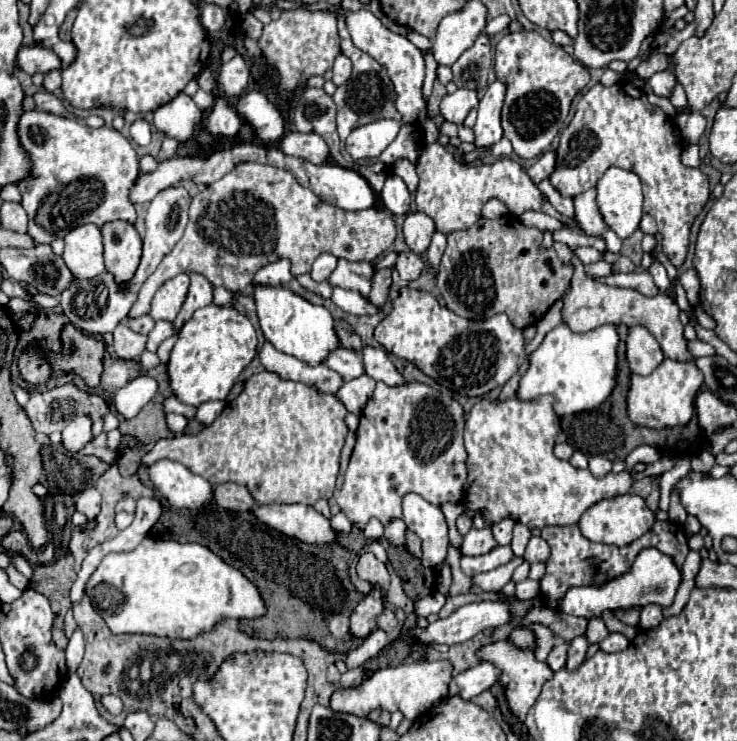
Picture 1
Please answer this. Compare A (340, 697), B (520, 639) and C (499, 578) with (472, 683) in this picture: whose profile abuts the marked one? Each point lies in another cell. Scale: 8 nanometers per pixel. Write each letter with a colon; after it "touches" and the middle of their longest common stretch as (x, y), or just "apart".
A: touches (448, 685)
B: apart
C: apart

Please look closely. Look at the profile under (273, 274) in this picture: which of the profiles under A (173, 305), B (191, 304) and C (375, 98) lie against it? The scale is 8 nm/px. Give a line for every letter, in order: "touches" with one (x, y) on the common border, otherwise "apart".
A: apart
B: apart
C: apart

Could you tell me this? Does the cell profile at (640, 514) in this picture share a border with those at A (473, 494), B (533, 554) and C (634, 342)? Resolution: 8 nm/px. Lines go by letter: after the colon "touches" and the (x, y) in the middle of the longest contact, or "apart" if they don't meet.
A: touches (597, 502)
B: apart
C: apart

